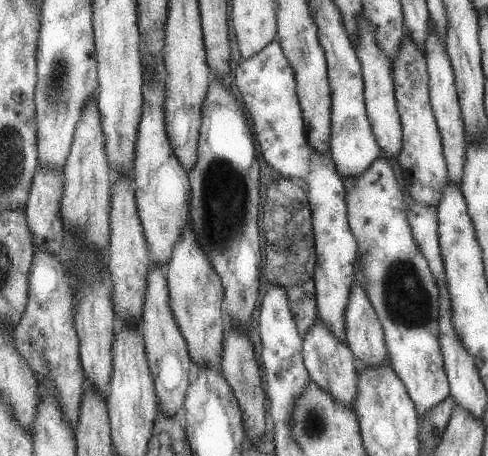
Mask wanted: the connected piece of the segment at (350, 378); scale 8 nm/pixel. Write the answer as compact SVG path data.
M318 318L301 339L301 358L310 379L333 400L337 400L337 404L352 410L353 398L357 396L357 372L353 367L354 356L349 347L344 341L337 340Z

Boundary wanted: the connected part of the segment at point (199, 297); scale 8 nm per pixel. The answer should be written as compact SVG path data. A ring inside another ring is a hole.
M189 225L181 230L177 244L173 244L164 273L169 293L169 308L185 339L190 361L197 366L218 366L223 350L222 334L226 329L225 316L221 310L223 287L207 256L199 248L195 232Z

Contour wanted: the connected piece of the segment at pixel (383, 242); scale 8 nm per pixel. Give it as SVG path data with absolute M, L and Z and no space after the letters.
M383 156L357 176L357 180L342 180L345 190L347 222L357 244L359 270L365 278L365 294L377 315L383 330L387 361L403 383L418 418L425 416L433 406L441 404L449 396L449 386L443 368L443 358L437 342L437 319L439 318L439 294L435 280L425 257L415 245L409 222L405 218L405 198L393 176L391 164Z

